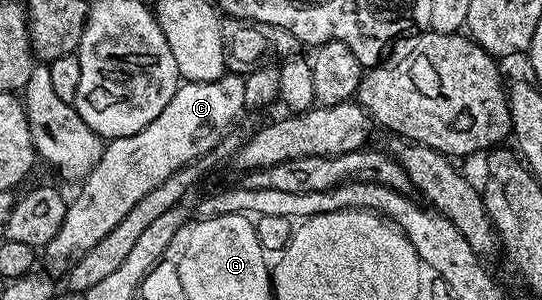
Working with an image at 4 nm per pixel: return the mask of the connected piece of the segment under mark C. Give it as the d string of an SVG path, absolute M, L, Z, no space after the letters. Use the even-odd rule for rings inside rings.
M226 74L215 82L182 83L171 98L171 102L167 102L167 106L159 114L159 118L155 118L155 122L151 122L135 134L108 141L104 145L99 162L88 169L89 177L86 178L85 185L78 190L77 197L71 200L65 215L65 224L59 230L59 234L55 234L53 241L47 245L47 252L50 252L55 259L66 259L65 261L68 261L74 254L85 252L86 249L95 246L111 230L115 230L115 226L123 222L127 210L131 210L131 206L135 206L139 198L151 194L155 186L163 186L163 182L167 182L167 178L171 178L171 174L175 174L180 168L200 161L201 155L204 157L212 153L226 133L230 131L228 128L232 126L233 119L240 112L246 111L243 102L244 85L245 76L241 74L239 76Z

